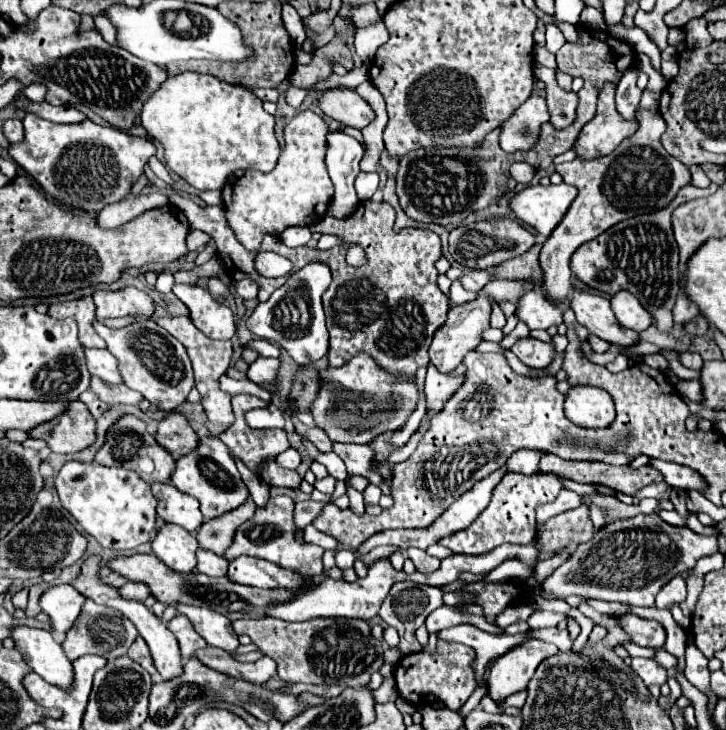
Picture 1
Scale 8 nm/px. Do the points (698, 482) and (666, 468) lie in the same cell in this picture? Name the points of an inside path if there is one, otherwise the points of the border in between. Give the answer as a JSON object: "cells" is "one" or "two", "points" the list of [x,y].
{"cells":"one","points":[[680,482]]}

